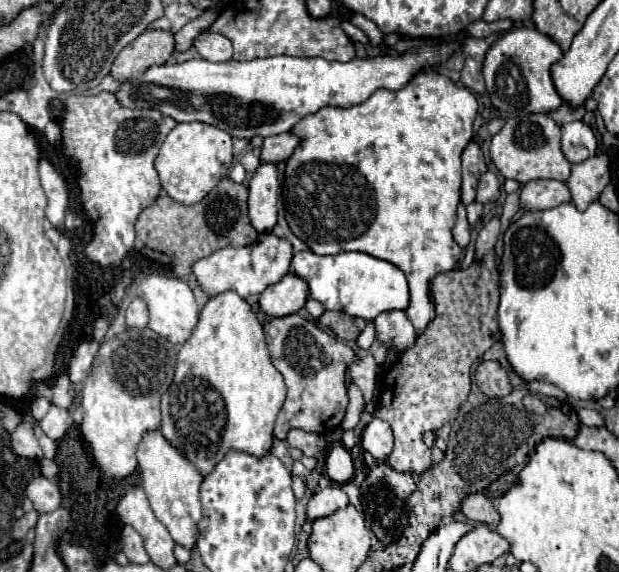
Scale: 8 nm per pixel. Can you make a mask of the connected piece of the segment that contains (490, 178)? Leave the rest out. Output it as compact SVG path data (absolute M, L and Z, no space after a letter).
M485 172L479 180L479 186L477 186L477 202L481 204L489 204L489 202L495 202L499 198L499 180L493 172Z

